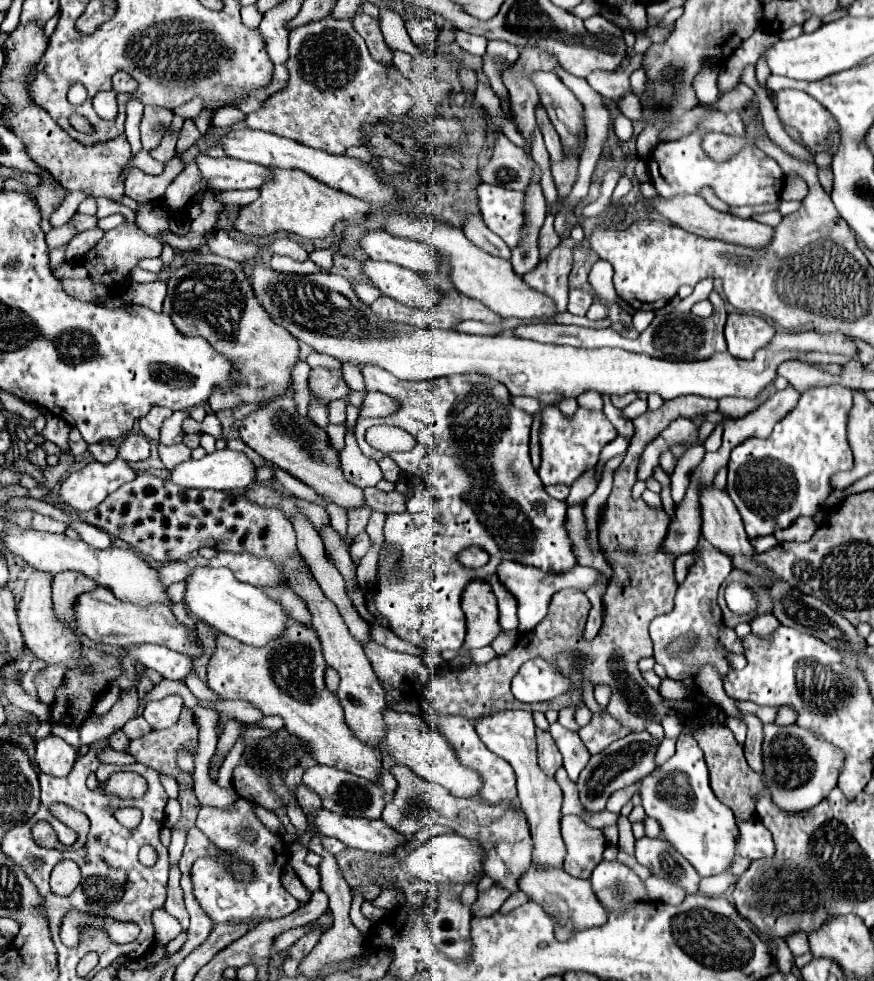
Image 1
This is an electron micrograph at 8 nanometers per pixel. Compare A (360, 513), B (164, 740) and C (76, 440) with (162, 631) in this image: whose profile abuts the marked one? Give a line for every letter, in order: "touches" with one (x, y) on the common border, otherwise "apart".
A: apart
B: apart
C: apart

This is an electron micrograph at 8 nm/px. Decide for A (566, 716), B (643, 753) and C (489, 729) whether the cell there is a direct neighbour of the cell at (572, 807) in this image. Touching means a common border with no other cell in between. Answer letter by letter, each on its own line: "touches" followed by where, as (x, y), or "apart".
A: apart
B: touches (579, 798)
C: touches (562, 794)

